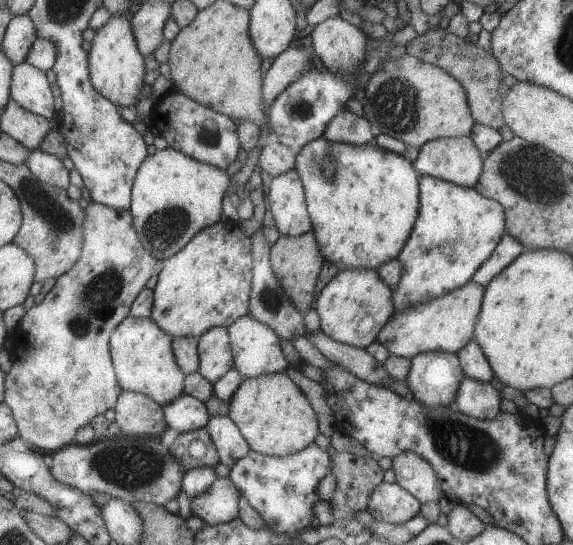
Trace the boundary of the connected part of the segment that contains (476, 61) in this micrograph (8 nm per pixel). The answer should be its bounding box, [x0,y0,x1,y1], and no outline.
[405,26,503,130]

